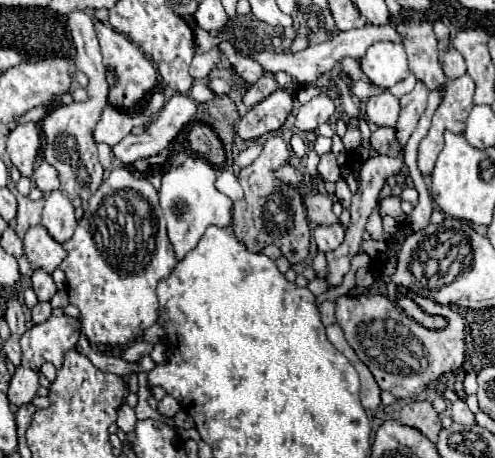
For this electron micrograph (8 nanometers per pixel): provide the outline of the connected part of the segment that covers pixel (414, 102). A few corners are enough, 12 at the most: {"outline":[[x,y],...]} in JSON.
{"outline":[[422,81],[400,99],[396,137],[406,145],[426,111],[428,89]]}

